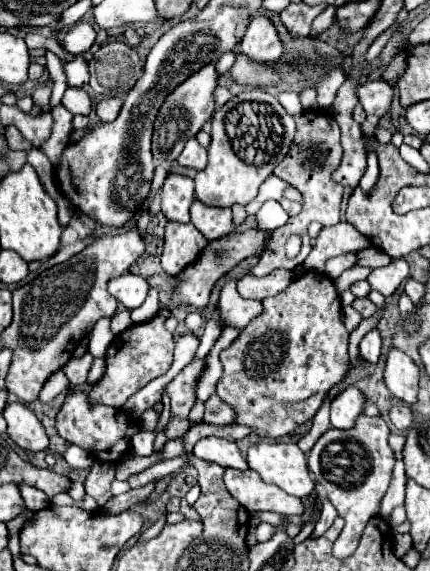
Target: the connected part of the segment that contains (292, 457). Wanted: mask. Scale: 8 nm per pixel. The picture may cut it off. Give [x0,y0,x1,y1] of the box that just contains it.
[248,443,316,499]

